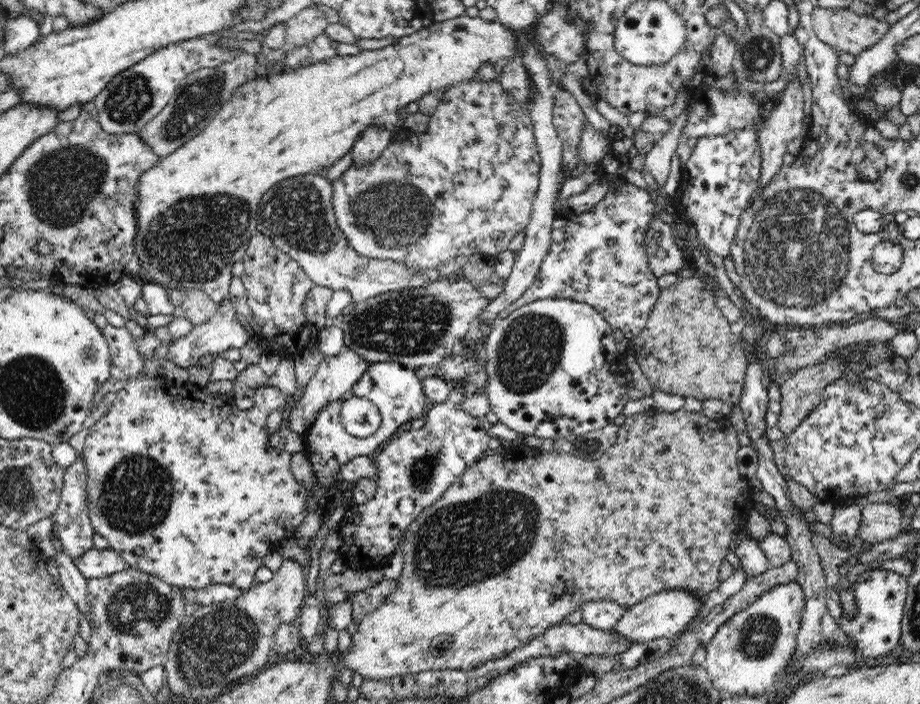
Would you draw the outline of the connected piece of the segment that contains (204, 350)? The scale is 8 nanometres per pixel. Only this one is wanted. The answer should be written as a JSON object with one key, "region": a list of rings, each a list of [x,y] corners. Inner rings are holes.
{"region":[[[232,297],[226,298],[222,303],[218,304],[213,319],[210,324],[205,324],[201,328],[196,327],[195,329],[180,338],[175,340],[169,348],[169,360],[180,366],[180,368],[188,368],[188,366],[198,365],[200,358],[204,354],[216,355],[218,352],[223,352],[229,348],[242,348],[244,344],[247,344],[248,337],[245,329],[242,327],[240,320],[238,320],[238,314],[235,309],[234,301]]]}

